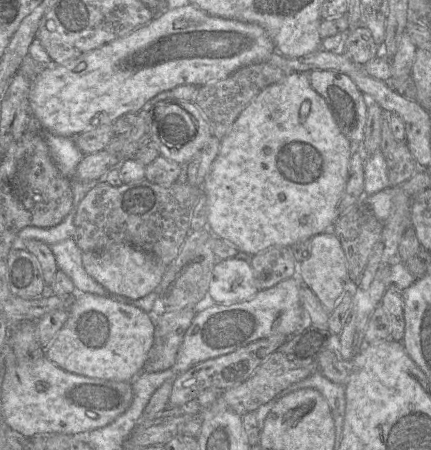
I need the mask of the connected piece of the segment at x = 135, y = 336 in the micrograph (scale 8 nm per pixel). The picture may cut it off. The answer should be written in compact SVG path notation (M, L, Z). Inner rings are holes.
M76 293L68 319L45 349L45 357L67 372L131 382L142 371L154 344L155 325L147 312L109 297Z

